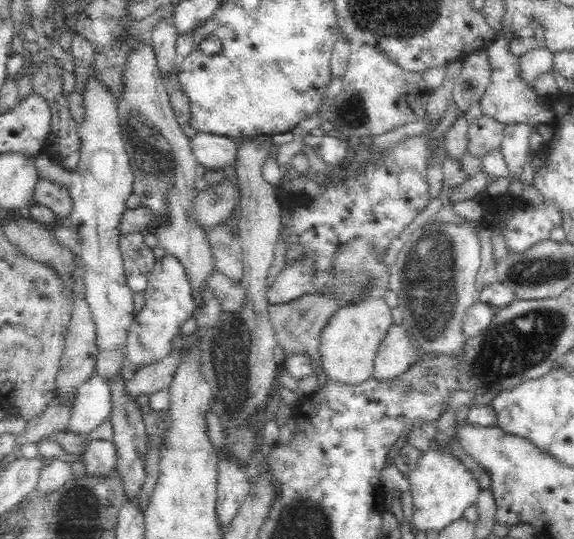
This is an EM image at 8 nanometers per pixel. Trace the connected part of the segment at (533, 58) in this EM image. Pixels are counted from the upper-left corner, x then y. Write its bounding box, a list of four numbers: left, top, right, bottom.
[517,44,553,89]

